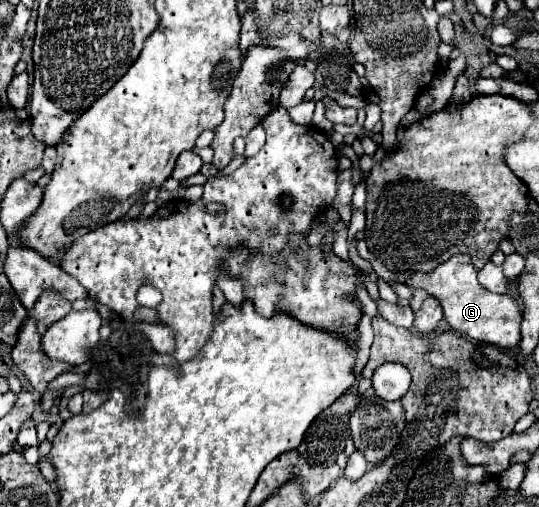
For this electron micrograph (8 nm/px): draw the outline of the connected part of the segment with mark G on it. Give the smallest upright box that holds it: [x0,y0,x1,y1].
[407,254,523,350]

